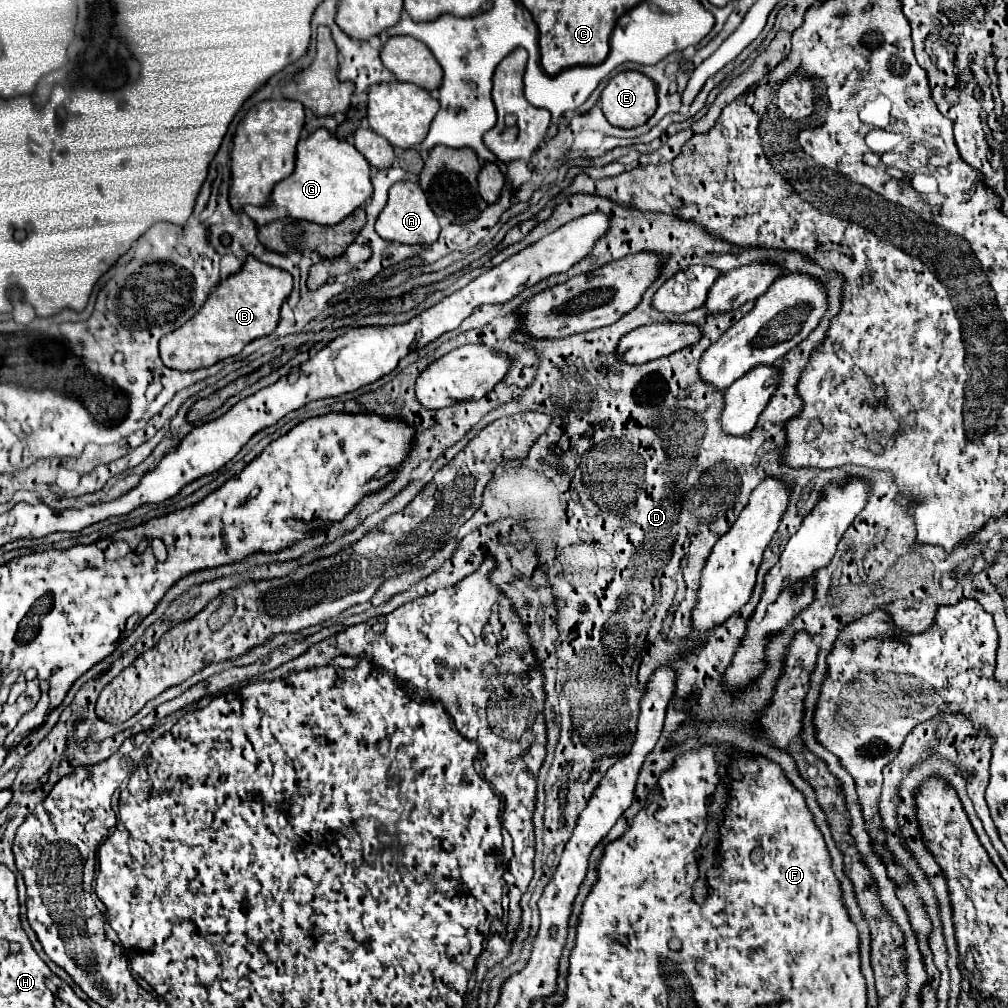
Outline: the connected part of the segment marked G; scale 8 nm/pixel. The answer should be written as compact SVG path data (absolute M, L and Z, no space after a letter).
M326 129L314 131L308 139L300 139L294 173L280 181L270 197L270 207L286 207L290 217L312 221L318 225L334 225L362 207L372 197L370 165L348 141L336 139Z

